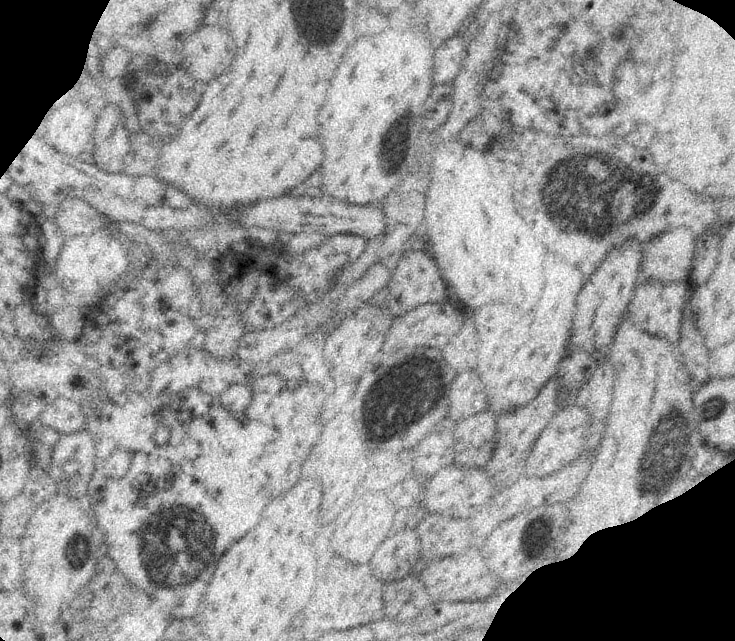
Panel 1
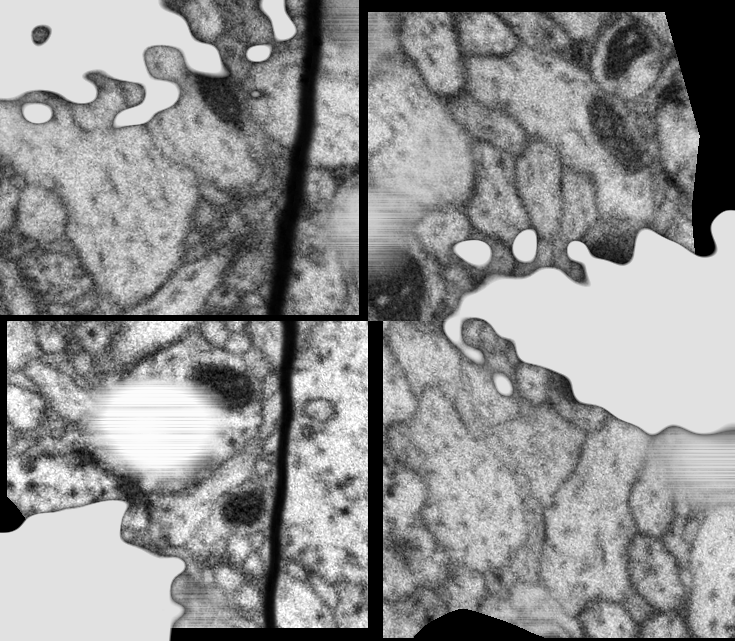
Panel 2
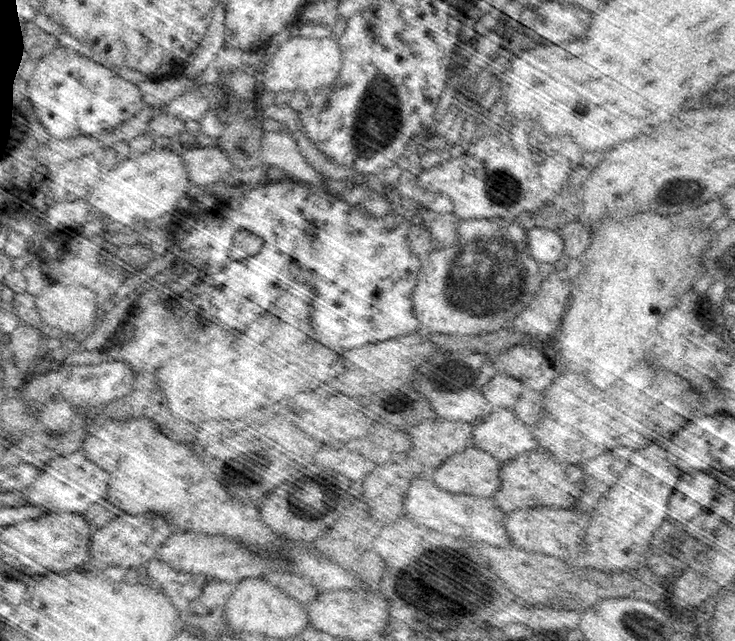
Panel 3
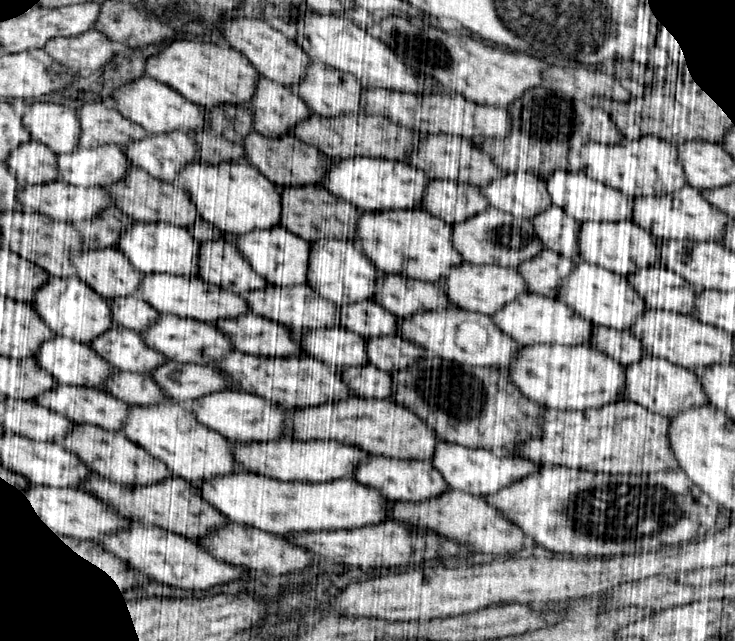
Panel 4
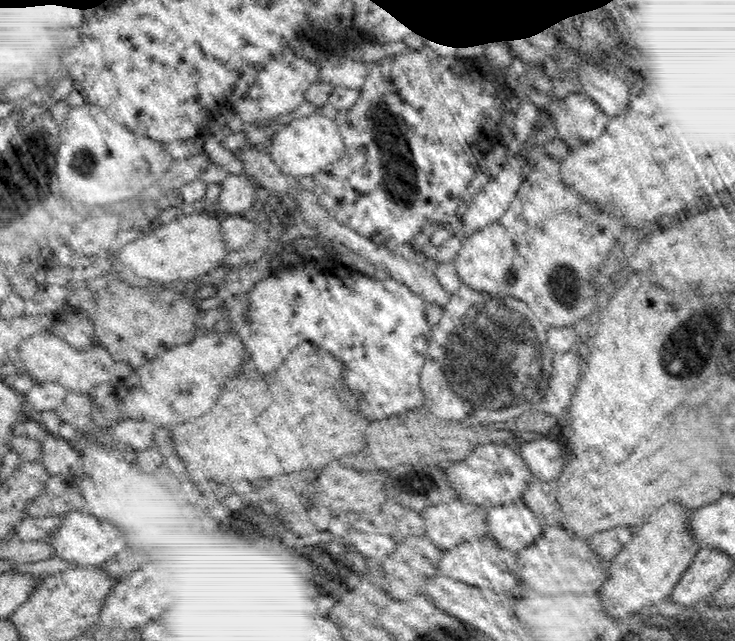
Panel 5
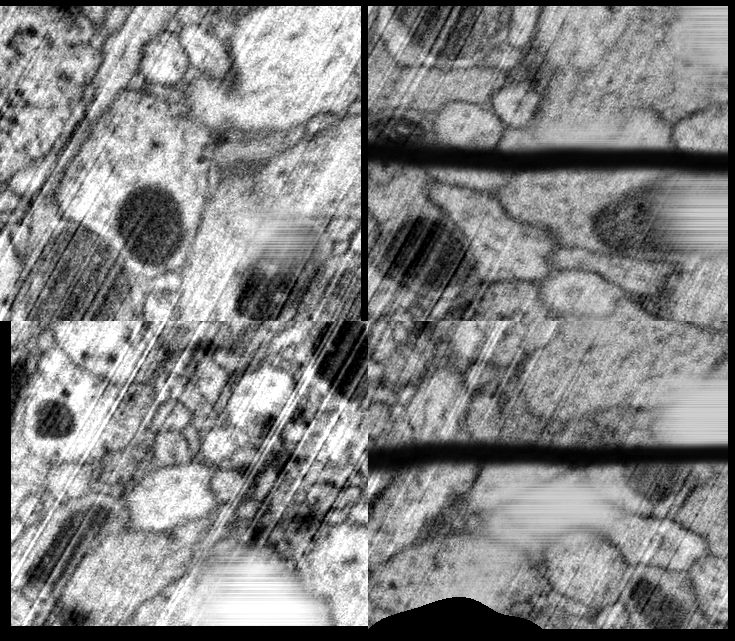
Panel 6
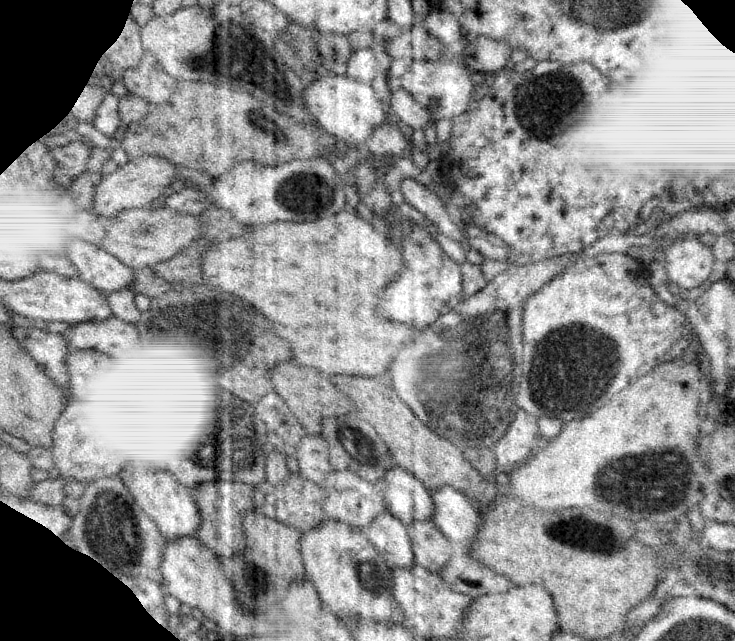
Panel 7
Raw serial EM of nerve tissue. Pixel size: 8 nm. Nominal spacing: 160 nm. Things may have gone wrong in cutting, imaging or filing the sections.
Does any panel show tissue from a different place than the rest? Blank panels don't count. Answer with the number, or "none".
4

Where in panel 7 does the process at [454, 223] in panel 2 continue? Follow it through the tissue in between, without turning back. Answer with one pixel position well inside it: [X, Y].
[388, 535]

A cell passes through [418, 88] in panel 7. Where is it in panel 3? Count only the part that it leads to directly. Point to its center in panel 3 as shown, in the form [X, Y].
[303, 65]

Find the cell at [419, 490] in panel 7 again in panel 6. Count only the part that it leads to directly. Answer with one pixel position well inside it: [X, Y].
[466, 127]

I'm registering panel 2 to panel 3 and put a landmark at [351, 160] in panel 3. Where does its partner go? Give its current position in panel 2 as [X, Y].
[243, 388]

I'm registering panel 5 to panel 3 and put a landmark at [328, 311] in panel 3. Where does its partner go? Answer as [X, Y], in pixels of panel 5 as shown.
[326, 388]

